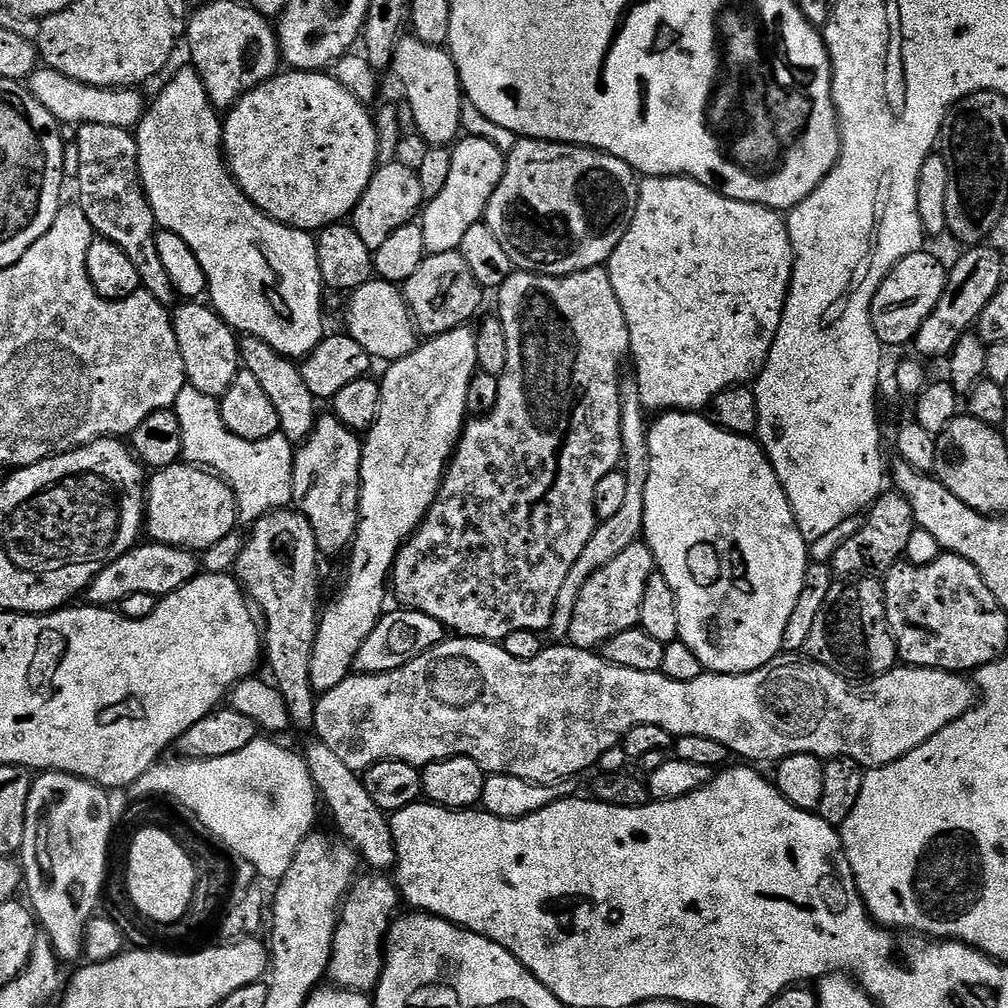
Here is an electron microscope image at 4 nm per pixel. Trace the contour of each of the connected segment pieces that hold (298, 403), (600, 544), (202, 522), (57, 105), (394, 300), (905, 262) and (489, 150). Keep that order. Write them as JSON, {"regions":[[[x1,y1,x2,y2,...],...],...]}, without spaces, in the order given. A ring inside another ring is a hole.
{"regions":[[[244,336,240,340,240,363,243,371,254,374,254,378,258,378,259,384,262,385,262,390,266,390,266,395,270,398,274,411,278,414,280,433,293,446,303,444,316,425,318,401,306,387,306,381,300,373,300,364,295,359,278,354,276,350,266,346,266,342,253,336]],[[628,378,623,381,620,405,622,406,622,446,624,447,622,471,626,478,626,498,622,502,622,506,611,518,600,520,599,523,597,523,594,534,590,534,590,542,586,542,586,546,582,549,582,554,578,554,574,566,570,566,570,574,566,574,566,582,562,582,558,598,554,602,554,614,552,615,552,627,550,629,550,636,553,636,553,641,556,642,568,640,570,622,574,622,574,606,578,606,578,594,582,590,582,586,585,582,598,570,602,570,602,566,606,566,606,562,612,562,614,558,618,558,618,554,622,554,622,550,626,550,626,546,637,543,637,541,641,539,644,530,646,478,650,478,650,454,648,453,648,429,650,424,646,419,646,413,642,406,642,398,638,394,638,386,636,385,635,379]],[[179,460,157,469,147,481,145,531,153,543,203,552,234,532,239,520,237,498,232,488,223,477,205,467]],[[38,66,26,81,26,91,31,94,61,125,79,126,97,123,103,126,135,129,146,111,146,100,139,96,135,87,99,88,78,82,74,78,66,78,66,74,58,74,58,70]],[[374,278,358,286,347,297,347,335,362,346,377,361,391,362,406,358,418,346,418,329,412,321,412,311,404,303,403,291,397,285]],[[921,250,902,258,890,270,890,274,878,286,872,303,872,325,874,334,878,334,881,345,896,348,899,344,911,345,916,339,918,330,922,330,922,322,930,318,934,306,938,306,938,298,942,298,942,290,948,281,948,268,928,250]],[[465,135,451,149,451,153,450,176,446,186,437,197,425,203,418,220,422,230,424,251,428,254,457,251,466,230,483,221,490,194,494,194,498,182,502,182,506,156,498,150,494,142]]]}

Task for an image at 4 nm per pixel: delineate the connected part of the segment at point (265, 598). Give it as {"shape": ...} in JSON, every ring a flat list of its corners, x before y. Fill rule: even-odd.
{"shape":[[287,508,269,513,262,519,253,523,252,534,249,533,244,543,239,562,236,563,235,573,248,598,266,613,266,626,262,630,262,644,266,664,272,670,272,677,277,688,283,695,288,710,288,718,291,729,302,734,309,735,316,727,316,693,310,682,310,658,314,638,317,635,317,626,320,617,320,588,318,586,318,558,320,551,317,546,316,535,306,517,299,511]]}

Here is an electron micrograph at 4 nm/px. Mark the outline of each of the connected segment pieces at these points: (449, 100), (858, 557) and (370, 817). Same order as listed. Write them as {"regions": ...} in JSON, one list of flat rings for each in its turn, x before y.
{"regions":[[[405,35,392,58,391,71,396,72,404,87,407,111,414,114,416,136,424,139,428,146,455,145,462,132,462,110,466,97,460,87,456,63,447,47,430,46,417,36]],[[885,491,876,499,875,504,867,509,862,530,858,530,858,534,838,546,838,554,834,554,830,567,840,578,883,577,895,564,901,563,906,542,910,542,910,534,916,528,910,502,906,502,904,495,898,491]],[[319,738,309,739,309,744,302,748,302,755,307,762,310,776,316,784,317,793,332,812,339,835,355,849,359,859,371,867,374,872,386,872,395,867,396,844,393,842,391,823,387,815,371,801,366,792,363,779,350,770,326,742]]]}

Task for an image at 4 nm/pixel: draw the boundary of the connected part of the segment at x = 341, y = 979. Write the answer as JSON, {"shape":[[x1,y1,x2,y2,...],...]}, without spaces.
{"shape":[[361,875,353,883,338,913,332,961,328,967,328,976,333,985,365,994,371,993,380,980,384,969,384,946,388,929,397,915,396,907,401,907,402,904,397,885,387,875,367,875]]}

